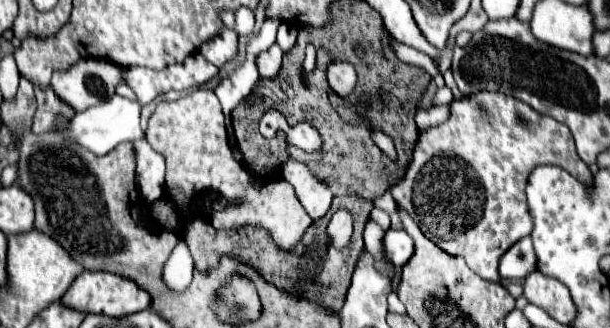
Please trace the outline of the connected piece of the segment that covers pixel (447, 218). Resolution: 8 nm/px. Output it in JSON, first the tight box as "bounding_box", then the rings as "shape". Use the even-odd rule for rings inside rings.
{"bounding_box":[390,91,592,281],"shape":[[[476,91],[476,93],[468,95],[468,97],[464,97],[462,101],[450,103],[450,117],[448,117],[442,125],[436,125],[436,127],[424,131],[424,133],[418,137],[418,143],[416,143],[416,149],[414,149],[414,157],[412,157],[412,163],[408,165],[408,171],[406,171],[404,179],[402,179],[398,185],[394,185],[394,187],[390,189],[390,193],[392,193],[392,197],[394,197],[396,205],[398,205],[398,209],[408,211],[408,215],[414,219],[414,223],[420,227],[420,231],[422,231],[428,239],[432,239],[432,243],[436,243],[442,251],[446,251],[446,253],[450,253],[450,255],[462,257],[462,259],[468,263],[468,267],[470,267],[476,275],[480,275],[482,279],[486,279],[486,281],[500,281],[500,275],[498,275],[498,261],[500,261],[500,257],[504,255],[504,251],[506,251],[512,243],[516,243],[518,239],[522,239],[522,237],[526,237],[526,235],[532,233],[532,217],[530,217],[530,211],[528,211],[528,203],[526,203],[526,193],[524,193],[524,189],[526,189],[526,183],[528,183],[528,175],[530,175],[532,169],[538,167],[538,165],[560,165],[562,169],[566,169],[572,176],[582,181],[584,185],[592,185],[592,173],[590,173],[590,169],[582,163],[582,159],[576,155],[574,139],[572,139],[570,129],[568,129],[566,125],[558,123],[556,119],[552,119],[552,117],[548,117],[548,115],[536,113],[536,111],[534,111],[532,107],[528,107],[526,103],[520,103],[518,99],[512,99],[510,95],[504,95],[504,93],[500,93],[500,91]],[[474,177],[480,181],[480,187],[482,187],[484,193],[474,193]]]}

